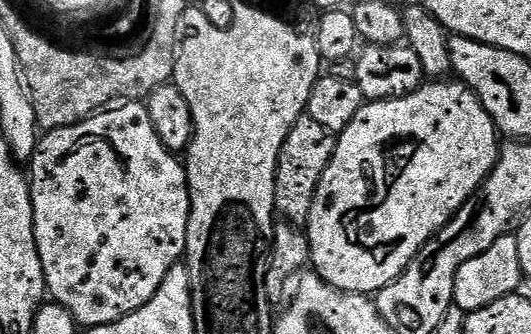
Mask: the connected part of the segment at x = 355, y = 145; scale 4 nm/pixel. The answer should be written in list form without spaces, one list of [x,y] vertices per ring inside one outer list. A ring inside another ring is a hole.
[[[455,78],[436,79],[434,82],[424,82],[413,94],[405,98],[393,98],[392,100],[372,100],[365,102],[353,122],[345,126],[345,130],[338,133],[335,141],[335,153],[317,186],[317,194],[313,198],[311,213],[307,216],[305,231],[307,241],[311,244],[311,264],[316,276],[342,292],[357,292],[360,294],[374,294],[380,292],[389,282],[393,282],[413,262],[413,258],[440,232],[446,224],[461,210],[461,206],[469,197],[478,192],[487,175],[493,170],[495,163],[499,161],[501,136],[495,127],[493,118],[481,106],[478,96],[467,87],[466,84]]]

